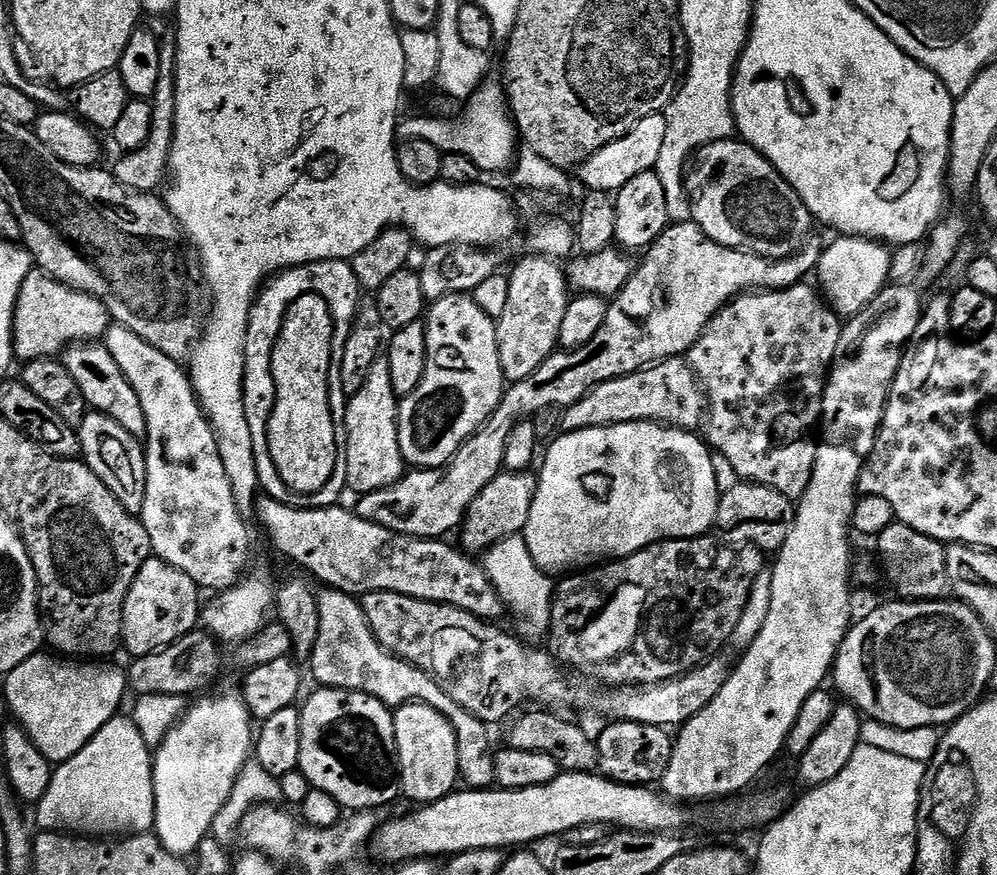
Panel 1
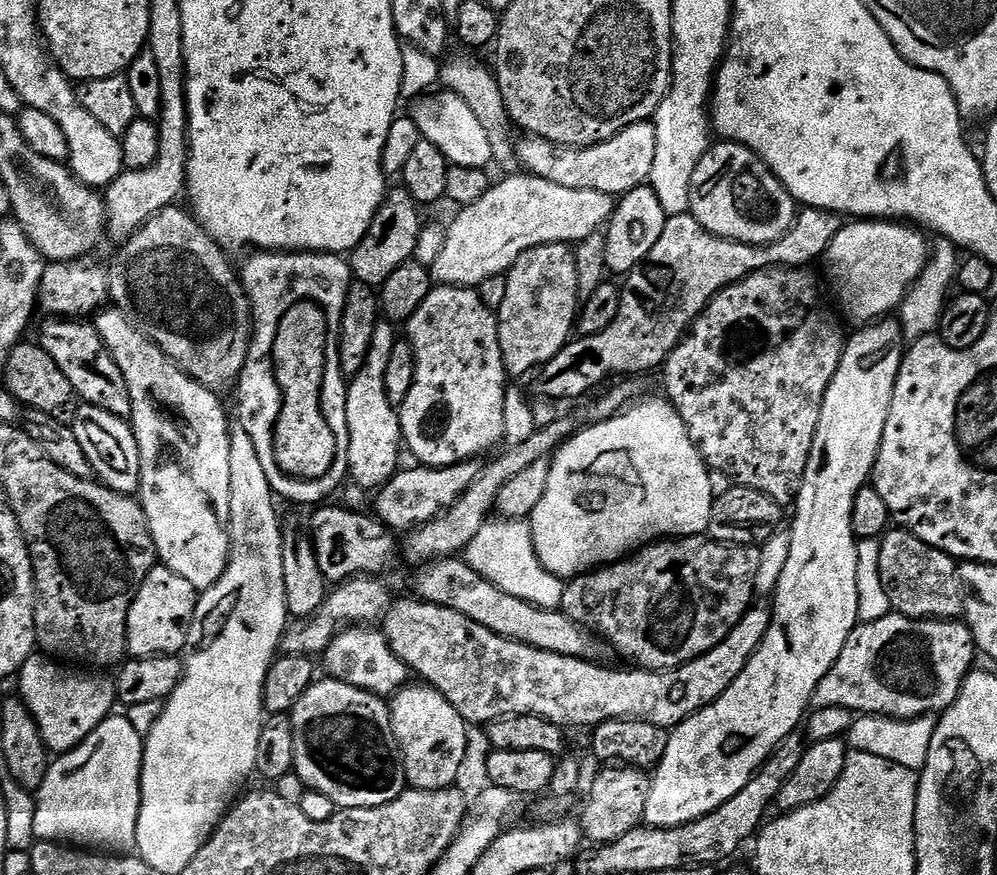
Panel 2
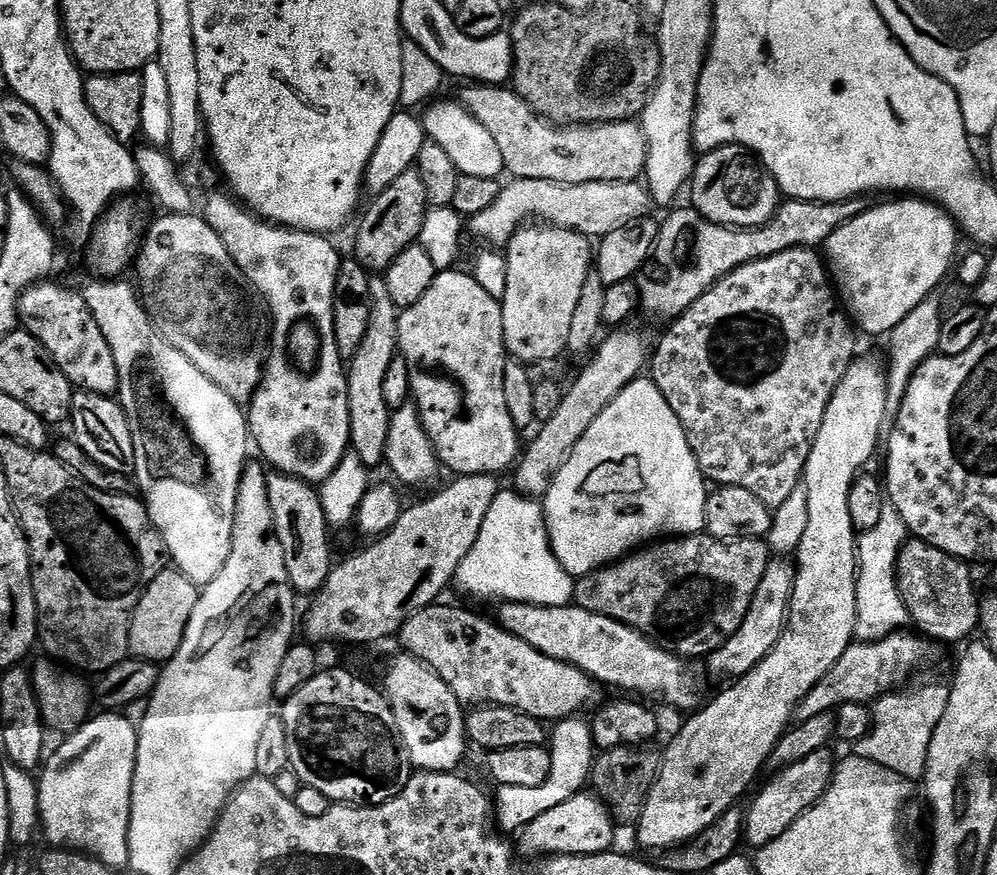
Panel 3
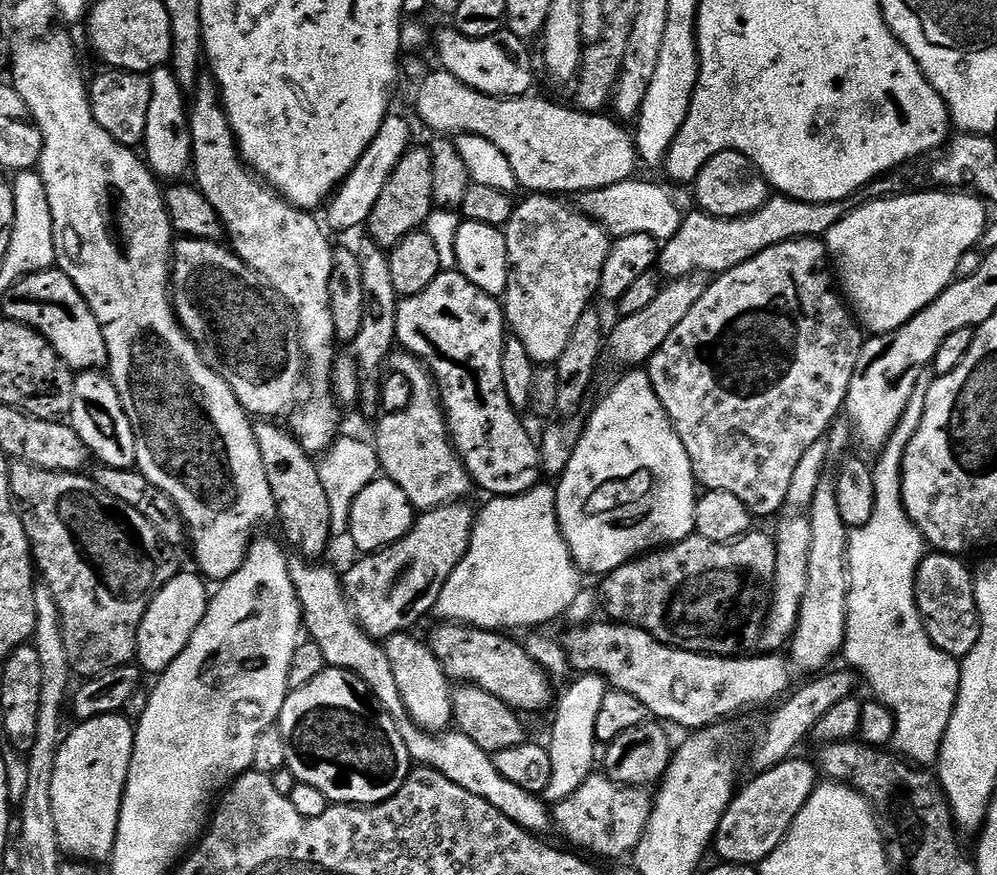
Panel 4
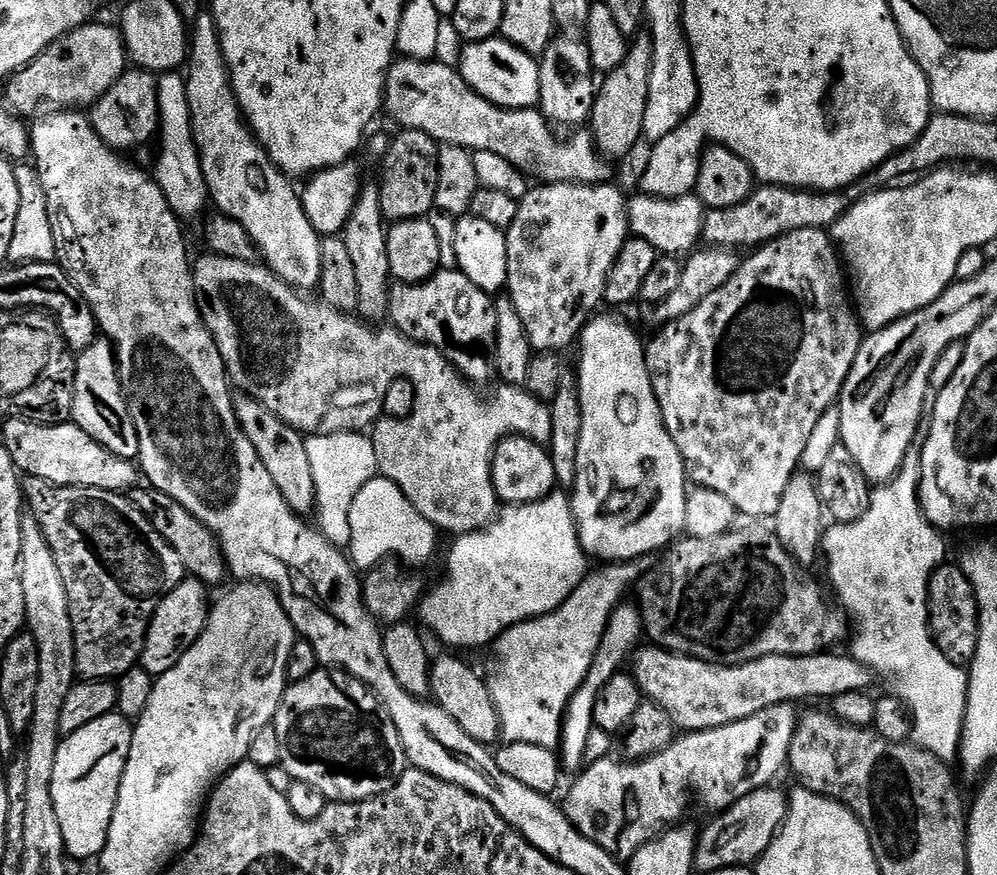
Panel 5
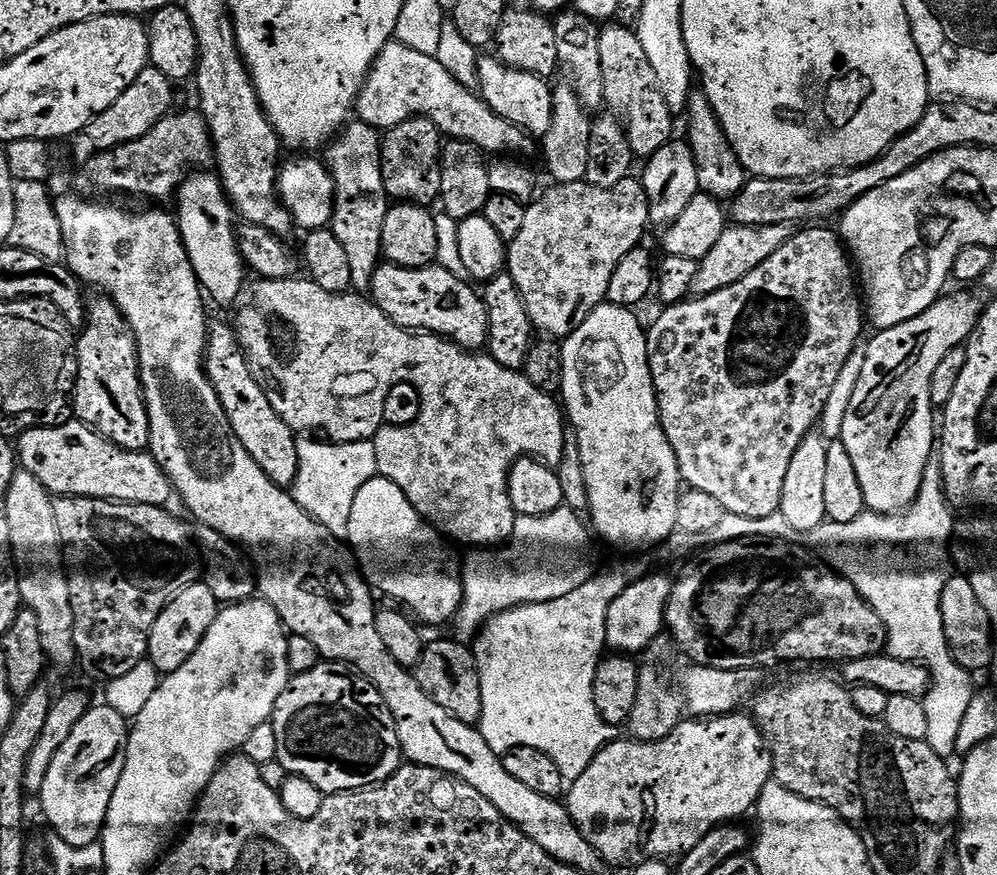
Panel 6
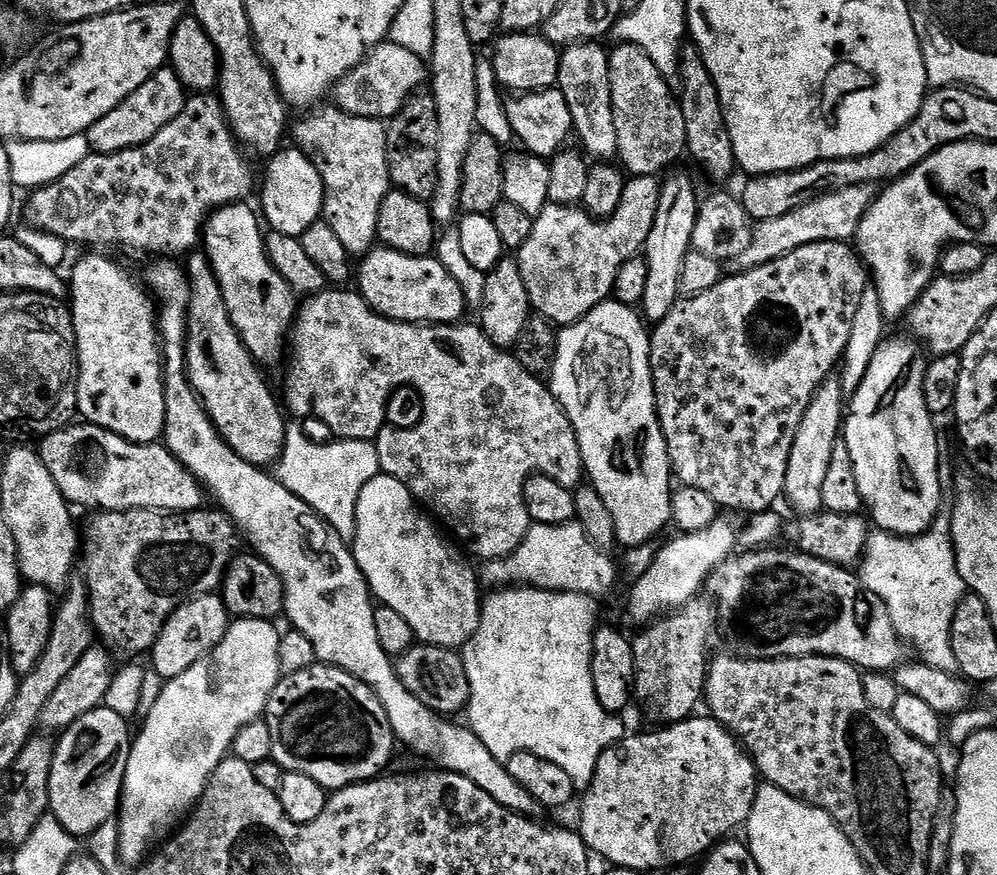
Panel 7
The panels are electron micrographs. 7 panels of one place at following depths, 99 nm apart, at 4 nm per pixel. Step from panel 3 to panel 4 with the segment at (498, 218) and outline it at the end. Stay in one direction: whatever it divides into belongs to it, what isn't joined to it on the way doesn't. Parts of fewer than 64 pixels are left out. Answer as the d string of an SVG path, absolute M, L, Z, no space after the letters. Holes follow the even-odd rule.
M633 178L614 186L585 192L579 197L579 207L616 238L630 234L650 234L658 242L674 238L682 219L682 211L676 205L675 198L662 185L640 179Z

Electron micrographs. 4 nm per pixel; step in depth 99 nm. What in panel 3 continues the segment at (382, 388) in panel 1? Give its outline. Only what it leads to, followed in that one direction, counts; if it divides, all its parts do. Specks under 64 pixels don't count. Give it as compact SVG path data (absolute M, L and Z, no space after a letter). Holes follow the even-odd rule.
M383 275L372 276L370 294L370 326L366 328L366 338L362 338L362 346L358 346L358 354L347 365L348 397L350 398L350 434L352 442L351 451L363 464L375 466L385 463L387 435L393 409L388 407L385 396L382 394L382 378L386 378L386 369L390 362L398 355L400 339L398 338L398 322L401 309L394 306L390 298L390 290L386 290Z

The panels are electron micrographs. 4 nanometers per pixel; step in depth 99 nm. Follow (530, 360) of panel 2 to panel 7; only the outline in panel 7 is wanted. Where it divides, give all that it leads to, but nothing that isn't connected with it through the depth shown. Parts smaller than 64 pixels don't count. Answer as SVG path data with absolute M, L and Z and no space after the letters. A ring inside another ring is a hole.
M654 176L629 179L622 190L618 210L604 220L597 220L580 206L550 203L534 217L530 238L526 238L514 259L522 272L522 282L526 284L526 294L530 294L535 315L544 316L553 326L576 324L612 296L618 270L650 238L660 185Z

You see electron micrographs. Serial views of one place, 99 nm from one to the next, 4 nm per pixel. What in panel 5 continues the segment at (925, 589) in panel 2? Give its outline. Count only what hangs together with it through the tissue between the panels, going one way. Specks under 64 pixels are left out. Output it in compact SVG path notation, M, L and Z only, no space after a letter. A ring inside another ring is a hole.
M945 562L932 573L928 583L928 618L938 650L942 650L950 662L961 666L971 665L978 650L980 607L970 578L966 578L964 571L955 563Z

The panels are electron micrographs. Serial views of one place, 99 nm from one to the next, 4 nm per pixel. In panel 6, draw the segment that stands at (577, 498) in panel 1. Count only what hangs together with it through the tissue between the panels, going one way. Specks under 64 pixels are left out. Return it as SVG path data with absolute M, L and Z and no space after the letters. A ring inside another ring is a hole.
M605 302L589 314L582 326L567 336L562 344L564 369L560 392L567 423L578 438L582 454L586 491L590 493L590 524L595 535L620 548L648 550L648 547L651 549L663 544L677 531L682 481L674 450L660 425L656 391L648 365L648 337L645 325L640 325L636 314Z

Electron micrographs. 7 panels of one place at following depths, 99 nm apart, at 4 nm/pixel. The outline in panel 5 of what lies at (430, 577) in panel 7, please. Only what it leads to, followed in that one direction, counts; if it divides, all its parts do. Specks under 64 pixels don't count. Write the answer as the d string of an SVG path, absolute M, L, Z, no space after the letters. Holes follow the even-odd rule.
M377 478L366 482L366 486L358 490L354 506L350 506L350 542L346 552L357 569L371 570L393 558L408 566L428 564L436 556L440 539L441 533L418 514L394 481Z

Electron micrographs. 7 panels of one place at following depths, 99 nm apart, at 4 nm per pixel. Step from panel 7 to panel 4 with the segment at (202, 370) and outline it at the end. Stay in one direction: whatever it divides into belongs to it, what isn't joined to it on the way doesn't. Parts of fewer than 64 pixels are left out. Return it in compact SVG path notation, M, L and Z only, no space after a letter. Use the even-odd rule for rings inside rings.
M260 422L255 425L258 450L262 450L262 466L266 466L266 478L270 481L270 490L274 494L276 516L280 520L280 528L284 531L283 539L288 539L289 549L297 548L299 555L309 562L321 559L320 555L334 540L332 523L330 522L330 502L326 498L326 490L322 486L322 478L317 461L304 451L287 427L279 428L276 422Z

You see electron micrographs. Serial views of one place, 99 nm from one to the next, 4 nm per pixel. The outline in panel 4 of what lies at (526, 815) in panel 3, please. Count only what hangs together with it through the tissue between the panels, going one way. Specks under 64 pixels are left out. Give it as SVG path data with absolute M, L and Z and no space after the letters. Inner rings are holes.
M580 674L575 677L577 680L565 690L555 701L556 717L552 720L552 741L547 741L546 747L550 754L550 762L552 763L552 777L550 778L550 786L543 792L542 796L545 801L555 802L564 800L570 794L574 794L578 790L578 786L582 786L582 782L586 782L588 776L593 775L595 766L598 764L598 741L594 734L594 721L598 718L598 709L602 707L602 698L606 698L606 694L610 691L610 685L603 676L595 674Z

